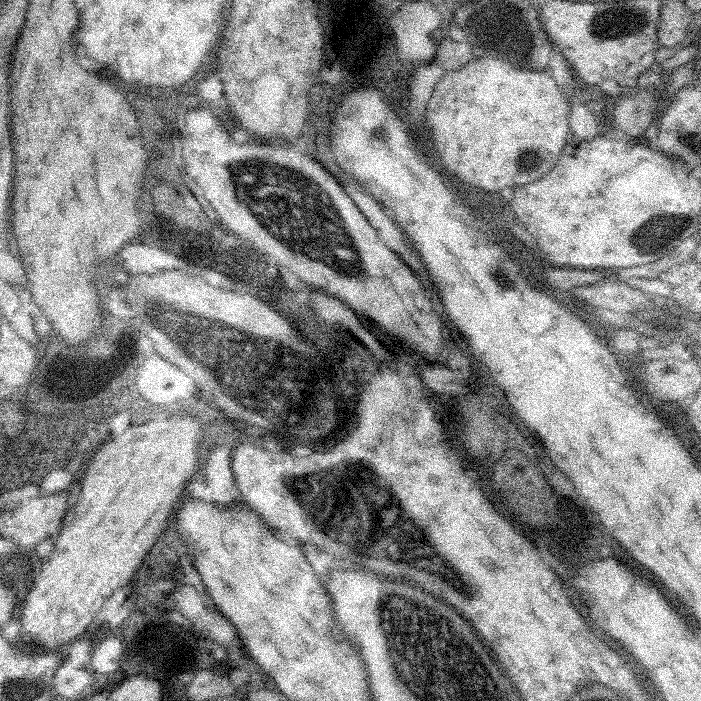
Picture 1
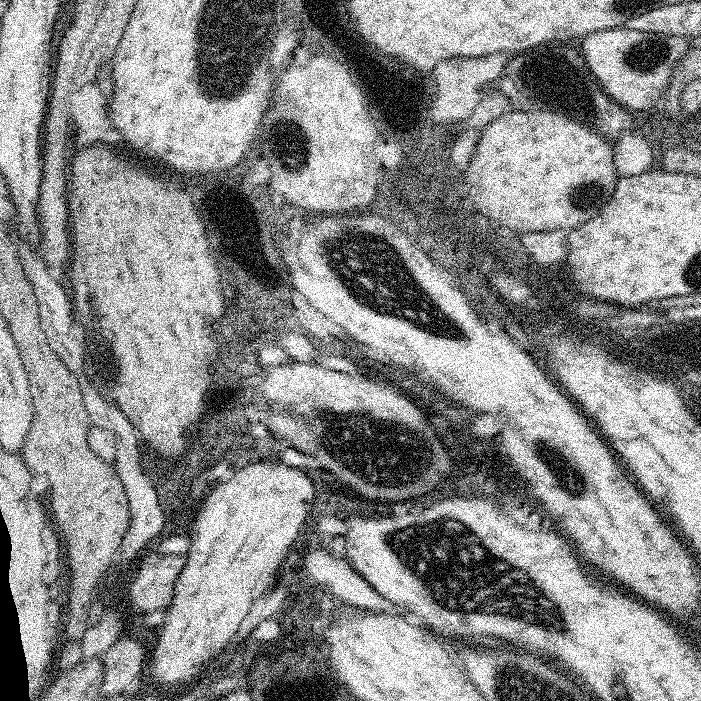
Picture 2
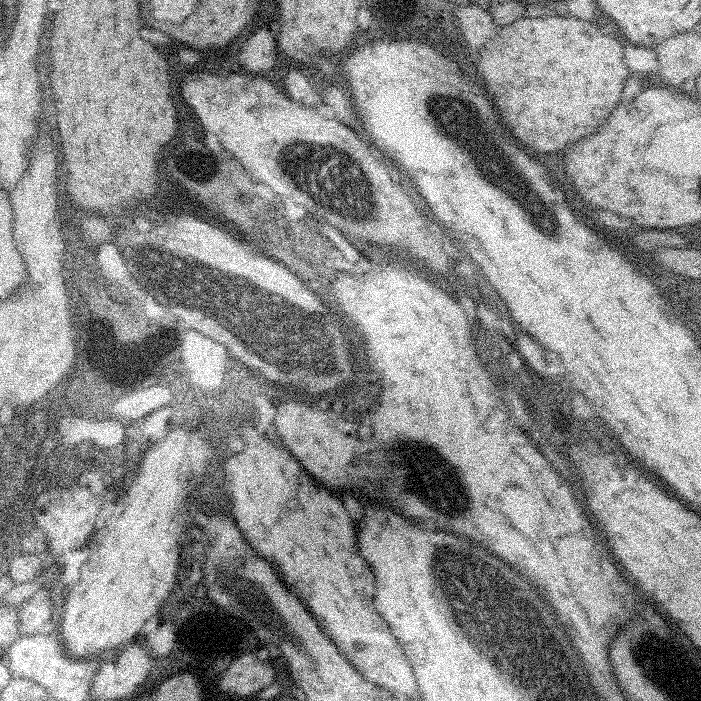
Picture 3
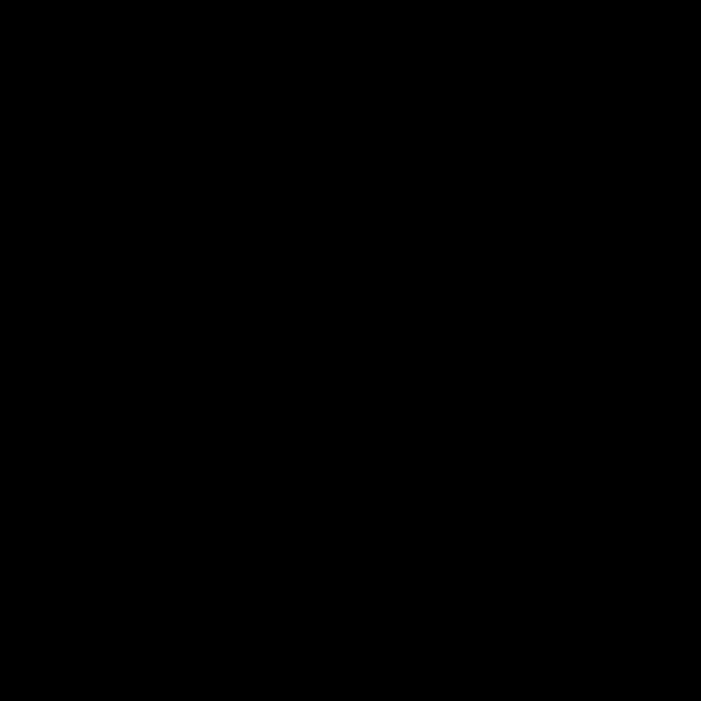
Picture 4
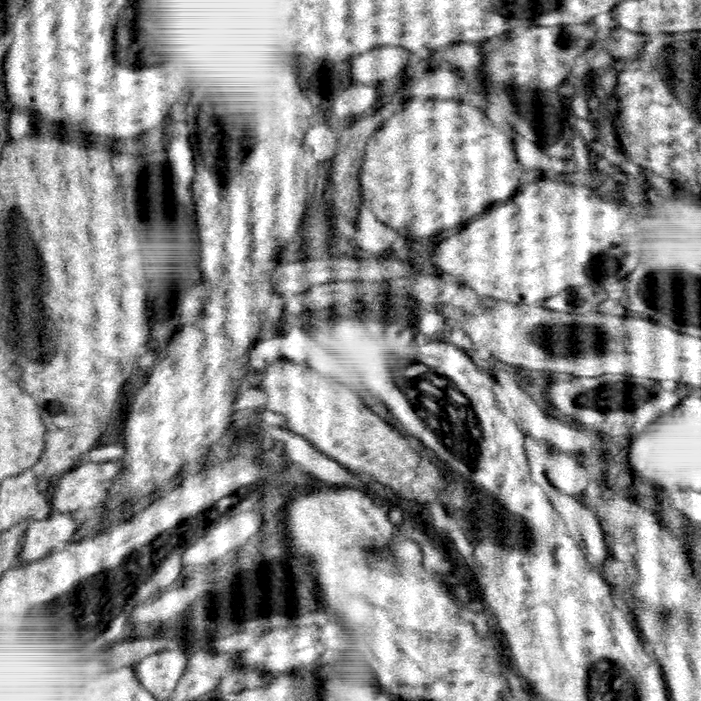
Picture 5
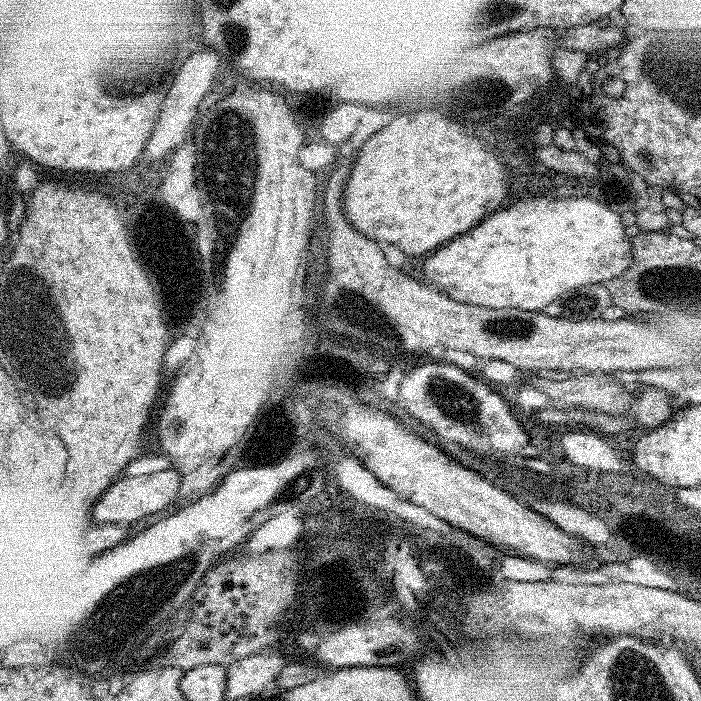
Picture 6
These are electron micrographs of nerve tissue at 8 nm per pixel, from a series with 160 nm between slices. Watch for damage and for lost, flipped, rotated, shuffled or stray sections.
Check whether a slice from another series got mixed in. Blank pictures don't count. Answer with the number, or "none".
none

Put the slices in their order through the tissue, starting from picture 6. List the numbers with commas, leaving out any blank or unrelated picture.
6, 5, 2, 1, 3

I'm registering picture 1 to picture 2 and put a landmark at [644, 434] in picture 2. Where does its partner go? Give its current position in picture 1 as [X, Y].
[559, 408]

